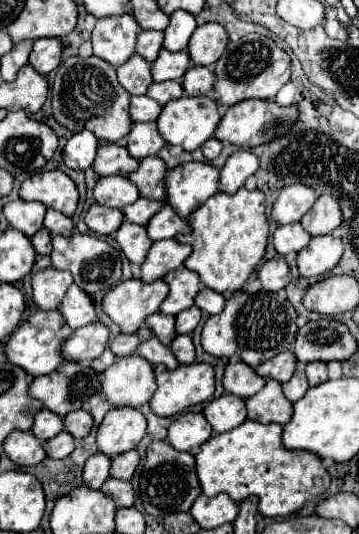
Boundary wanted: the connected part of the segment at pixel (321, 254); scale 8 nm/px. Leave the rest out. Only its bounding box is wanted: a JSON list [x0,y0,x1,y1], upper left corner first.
[297,235,343,277]

